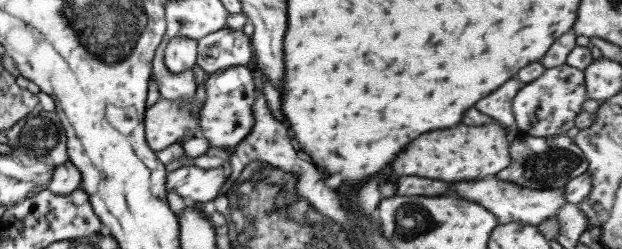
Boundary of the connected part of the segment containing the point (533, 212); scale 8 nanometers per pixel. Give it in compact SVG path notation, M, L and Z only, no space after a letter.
M496 177L483 179L483 181L469 181L469 183L451 183L451 187L459 197L469 199L469 201L479 203L481 207L485 207L496 217L499 224L513 220L536 226L544 219L555 215L557 209L565 204L562 188L550 190L527 189L511 182L501 181Z

